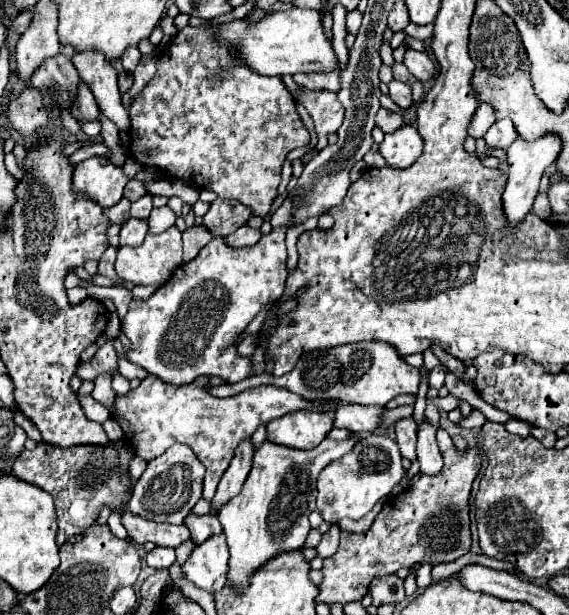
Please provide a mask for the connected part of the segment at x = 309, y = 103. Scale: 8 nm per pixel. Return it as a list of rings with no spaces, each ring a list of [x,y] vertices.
[[[301,88],[299,102],[307,108],[309,116],[313,118],[317,134],[317,150],[323,150],[327,146],[327,136],[337,132],[337,128],[343,122],[343,106],[337,100],[335,92],[307,88]]]

